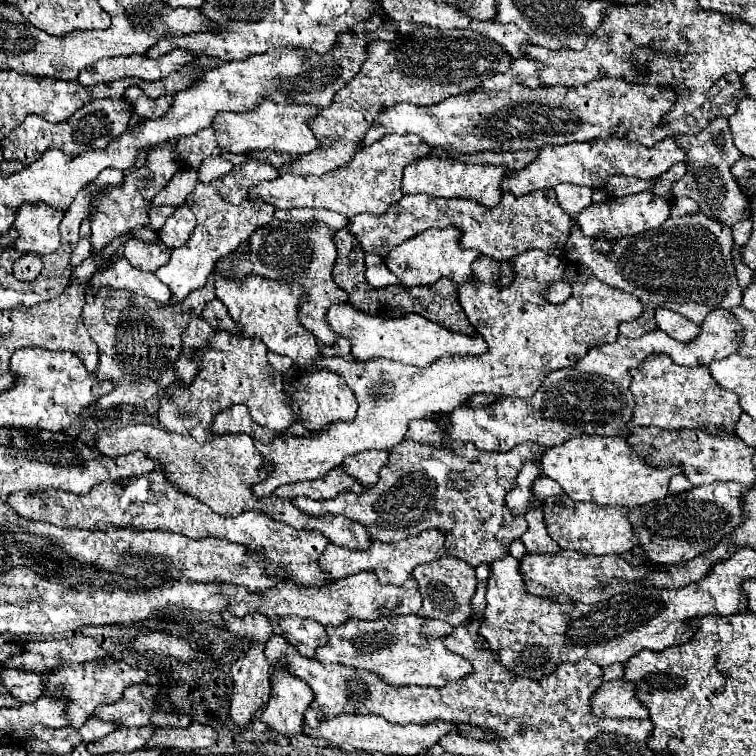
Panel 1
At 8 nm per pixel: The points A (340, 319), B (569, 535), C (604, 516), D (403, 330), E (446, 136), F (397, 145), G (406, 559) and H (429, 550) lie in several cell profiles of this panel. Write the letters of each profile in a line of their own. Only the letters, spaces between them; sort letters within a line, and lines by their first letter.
A D
B C
E
F
G H

